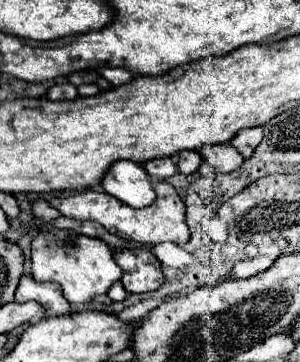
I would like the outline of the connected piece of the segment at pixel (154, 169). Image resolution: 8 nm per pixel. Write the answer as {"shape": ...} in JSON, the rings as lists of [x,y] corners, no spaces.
{"shape":[[[160,157],[160,159],[148,161],[148,163],[144,163],[144,169],[150,175],[150,179],[156,179],[156,181],[168,179],[170,175],[174,175],[178,171],[176,161],[172,157]]]}

